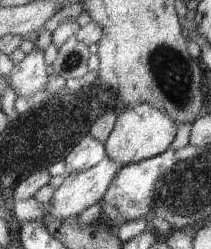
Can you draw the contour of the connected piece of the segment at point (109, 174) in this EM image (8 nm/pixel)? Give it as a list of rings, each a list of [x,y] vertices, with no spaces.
[[[107,157],[94,168],[69,174],[48,202],[47,213],[71,220],[101,202],[123,166]]]

